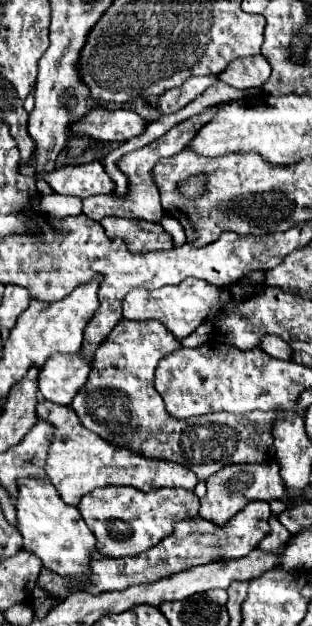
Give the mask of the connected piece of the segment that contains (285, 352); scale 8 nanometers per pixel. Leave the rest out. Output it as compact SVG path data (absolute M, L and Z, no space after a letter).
M271 334L263 336L261 348L265 352L269 352L273 358L283 358L283 360L291 360L291 354L293 354L293 350L287 342L283 342L279 336L271 336Z

